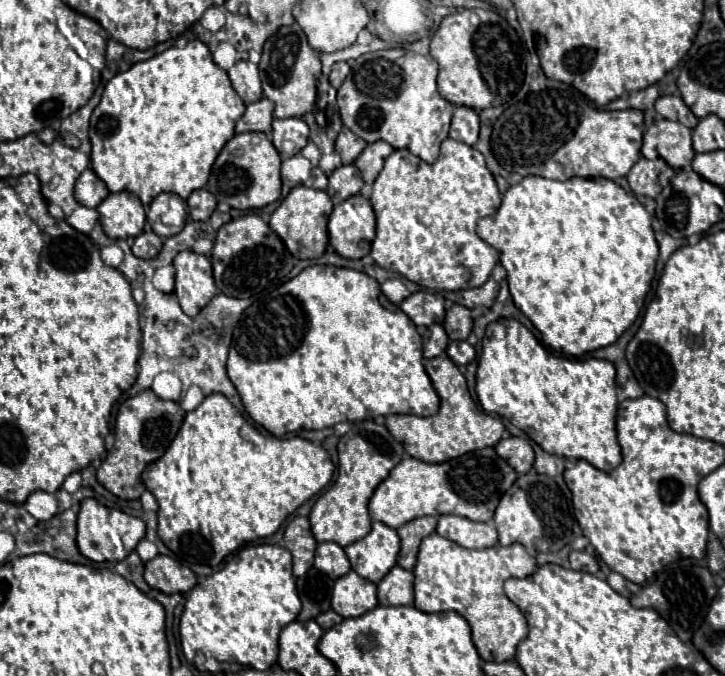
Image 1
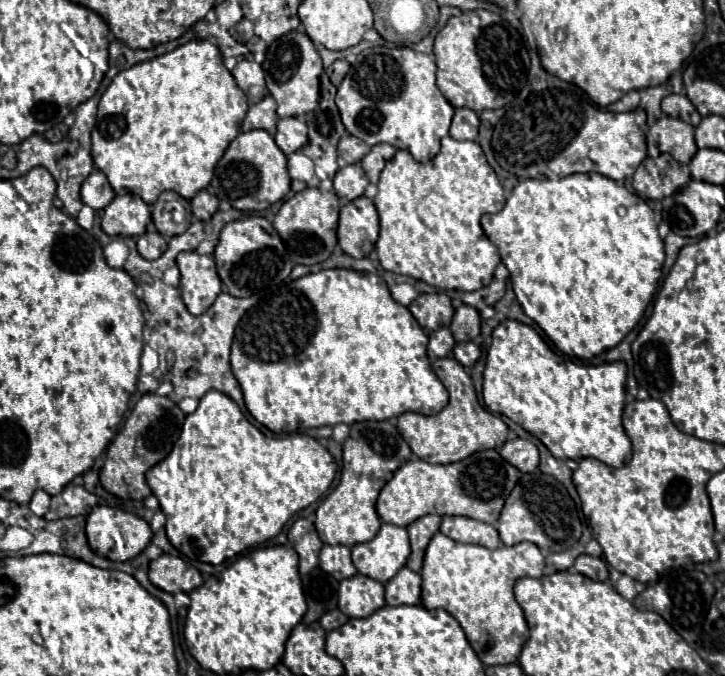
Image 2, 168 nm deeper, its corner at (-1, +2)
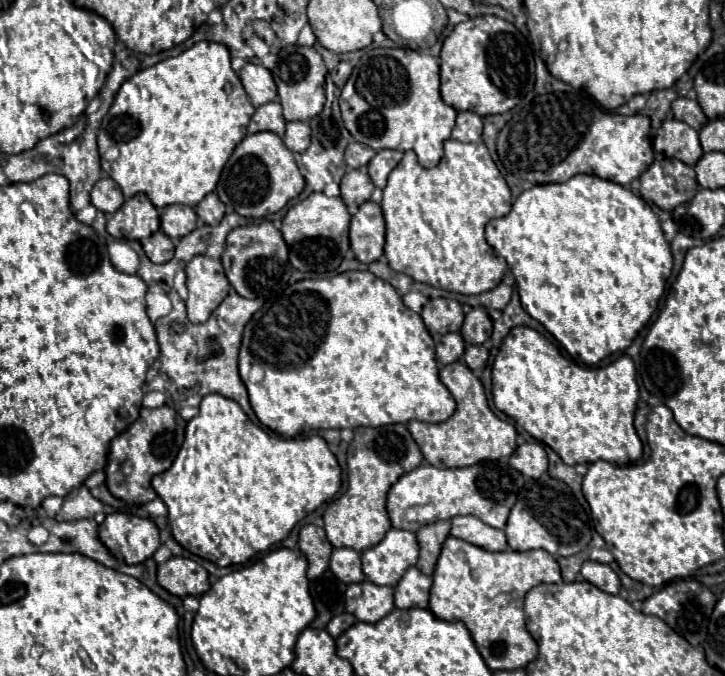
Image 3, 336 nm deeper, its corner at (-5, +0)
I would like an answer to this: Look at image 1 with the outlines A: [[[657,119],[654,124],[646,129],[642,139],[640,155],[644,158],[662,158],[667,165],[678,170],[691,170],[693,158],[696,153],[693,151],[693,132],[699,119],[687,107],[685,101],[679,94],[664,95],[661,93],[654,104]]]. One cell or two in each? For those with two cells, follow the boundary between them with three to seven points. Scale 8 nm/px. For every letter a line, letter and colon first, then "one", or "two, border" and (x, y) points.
A: two, border (657, 117), (679, 121), (691, 129)

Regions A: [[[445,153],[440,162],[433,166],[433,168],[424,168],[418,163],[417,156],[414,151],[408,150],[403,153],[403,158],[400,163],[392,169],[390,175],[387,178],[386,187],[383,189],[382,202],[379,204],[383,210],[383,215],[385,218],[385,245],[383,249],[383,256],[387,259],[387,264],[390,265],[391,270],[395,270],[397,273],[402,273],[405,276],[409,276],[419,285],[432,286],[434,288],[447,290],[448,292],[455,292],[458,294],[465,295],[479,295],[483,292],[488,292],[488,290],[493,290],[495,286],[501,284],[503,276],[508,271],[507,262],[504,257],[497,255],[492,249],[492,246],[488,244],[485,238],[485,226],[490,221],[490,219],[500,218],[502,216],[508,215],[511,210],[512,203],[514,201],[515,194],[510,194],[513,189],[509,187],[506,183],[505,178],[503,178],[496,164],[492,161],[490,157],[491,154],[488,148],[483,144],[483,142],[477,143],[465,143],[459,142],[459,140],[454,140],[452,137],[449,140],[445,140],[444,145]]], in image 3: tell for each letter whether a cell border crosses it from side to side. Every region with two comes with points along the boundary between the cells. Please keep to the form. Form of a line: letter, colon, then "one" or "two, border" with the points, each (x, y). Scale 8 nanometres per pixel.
A: one

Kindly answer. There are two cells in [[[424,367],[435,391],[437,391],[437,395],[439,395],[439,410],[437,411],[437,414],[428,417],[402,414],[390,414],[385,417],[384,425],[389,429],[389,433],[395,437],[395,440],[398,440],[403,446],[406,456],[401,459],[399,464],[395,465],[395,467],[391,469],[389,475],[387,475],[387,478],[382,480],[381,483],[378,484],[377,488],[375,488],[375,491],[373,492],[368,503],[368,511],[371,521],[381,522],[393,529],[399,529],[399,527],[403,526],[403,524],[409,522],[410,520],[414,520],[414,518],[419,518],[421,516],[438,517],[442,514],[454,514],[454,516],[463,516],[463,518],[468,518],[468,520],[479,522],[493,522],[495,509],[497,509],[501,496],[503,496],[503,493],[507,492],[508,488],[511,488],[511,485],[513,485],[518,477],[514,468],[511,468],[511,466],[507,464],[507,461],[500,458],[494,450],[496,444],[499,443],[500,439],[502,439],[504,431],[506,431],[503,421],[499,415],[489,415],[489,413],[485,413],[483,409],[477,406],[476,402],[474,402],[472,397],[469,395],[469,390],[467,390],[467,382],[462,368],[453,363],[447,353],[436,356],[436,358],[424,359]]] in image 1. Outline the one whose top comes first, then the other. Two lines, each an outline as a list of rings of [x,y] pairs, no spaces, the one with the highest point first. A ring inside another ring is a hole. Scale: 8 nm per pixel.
[[[447,353],[424,359],[424,367],[440,398],[437,414],[428,417],[390,414],[385,417],[384,425],[403,446],[406,455],[422,462],[442,464],[473,450],[495,447],[506,428],[499,415],[485,413],[473,401],[462,368],[453,363]]]
[[[494,447],[473,450],[442,464],[422,462],[406,455],[375,488],[368,503],[369,516],[371,521],[381,522],[393,529],[399,529],[414,518],[442,514],[493,522],[501,496],[511,488],[517,477],[514,468],[497,455]]]

